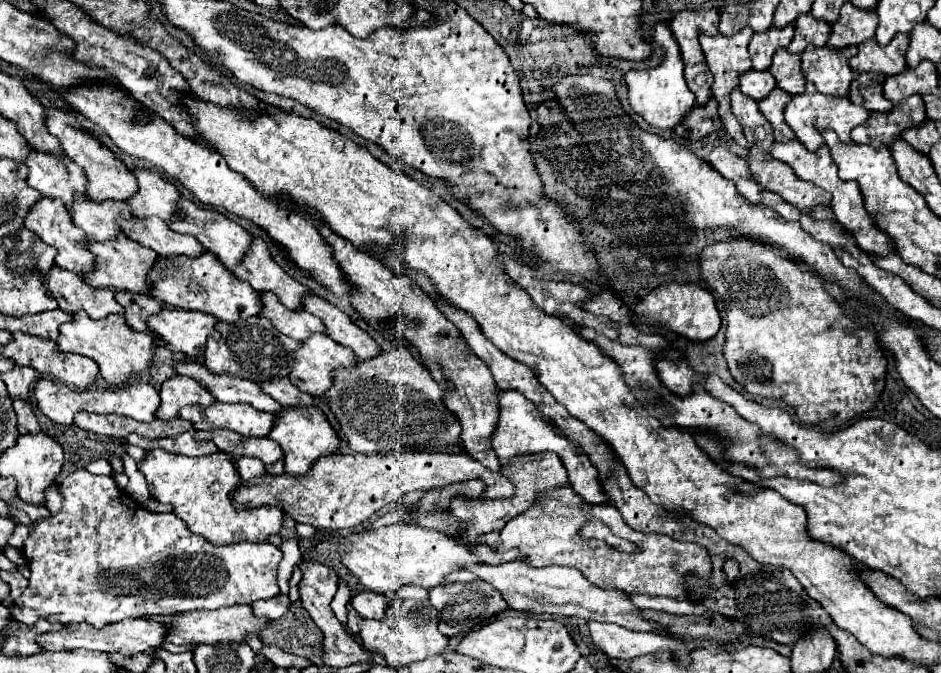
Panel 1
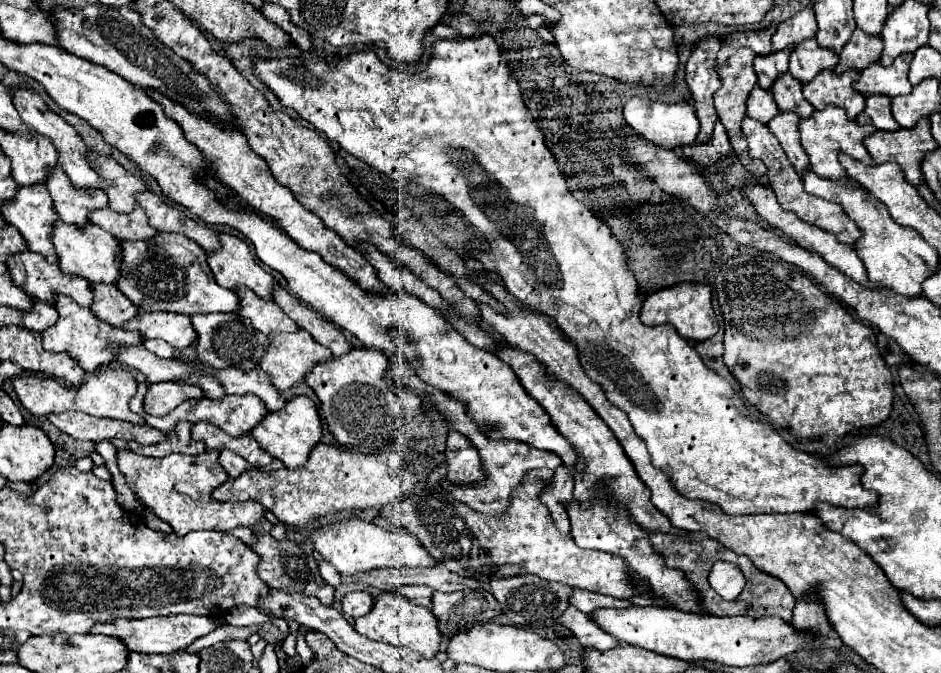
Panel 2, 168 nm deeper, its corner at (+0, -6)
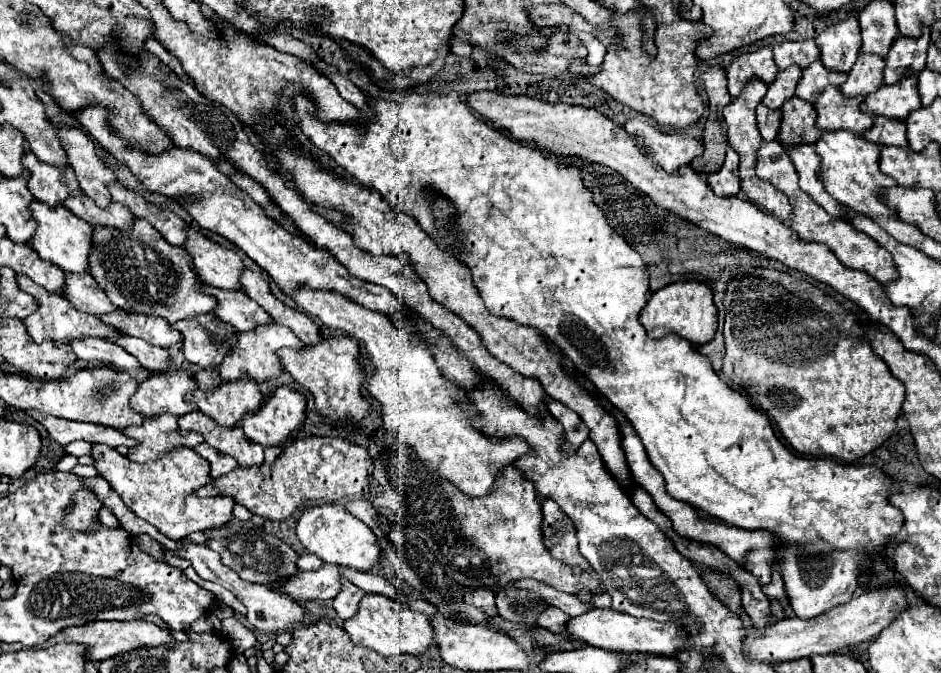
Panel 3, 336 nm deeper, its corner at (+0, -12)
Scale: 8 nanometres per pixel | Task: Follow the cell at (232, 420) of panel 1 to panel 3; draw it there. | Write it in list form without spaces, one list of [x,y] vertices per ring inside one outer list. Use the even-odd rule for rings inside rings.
[[[243,376],[237,382],[223,382],[217,390],[195,390],[193,400],[203,414],[213,418],[219,426],[237,426],[241,416],[261,406],[263,396],[253,378]]]

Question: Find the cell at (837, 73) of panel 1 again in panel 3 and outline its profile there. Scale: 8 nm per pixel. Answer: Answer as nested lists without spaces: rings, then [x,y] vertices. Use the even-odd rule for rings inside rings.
[[[827,86],[815,102],[817,128],[825,132],[851,130],[855,136],[861,136],[873,126],[873,116],[861,112],[861,102],[859,98],[845,98],[835,86]]]

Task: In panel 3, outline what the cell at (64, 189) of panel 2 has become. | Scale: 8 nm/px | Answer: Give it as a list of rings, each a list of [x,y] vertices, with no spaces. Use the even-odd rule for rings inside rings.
[[[25,152],[21,162],[31,174],[27,186],[29,186],[29,192],[37,200],[41,200],[49,206],[57,206],[57,204],[63,204],[63,200],[69,198],[69,194],[83,194],[81,188],[77,186],[77,180],[69,166],[61,168],[63,170],[63,174],[61,174],[61,170],[57,166],[37,160],[35,154],[31,154],[31,152]]]

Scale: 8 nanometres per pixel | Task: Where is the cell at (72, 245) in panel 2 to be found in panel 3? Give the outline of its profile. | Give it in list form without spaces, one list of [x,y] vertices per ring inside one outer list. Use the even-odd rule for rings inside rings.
[[[33,200],[29,204],[29,212],[31,212],[33,220],[37,222],[35,234],[31,238],[31,246],[35,248],[35,252],[43,260],[53,262],[55,266],[59,266],[65,272],[87,270],[87,254],[89,254],[89,246],[91,246],[91,226],[85,220],[77,218],[65,206],[51,208],[39,200]]]

